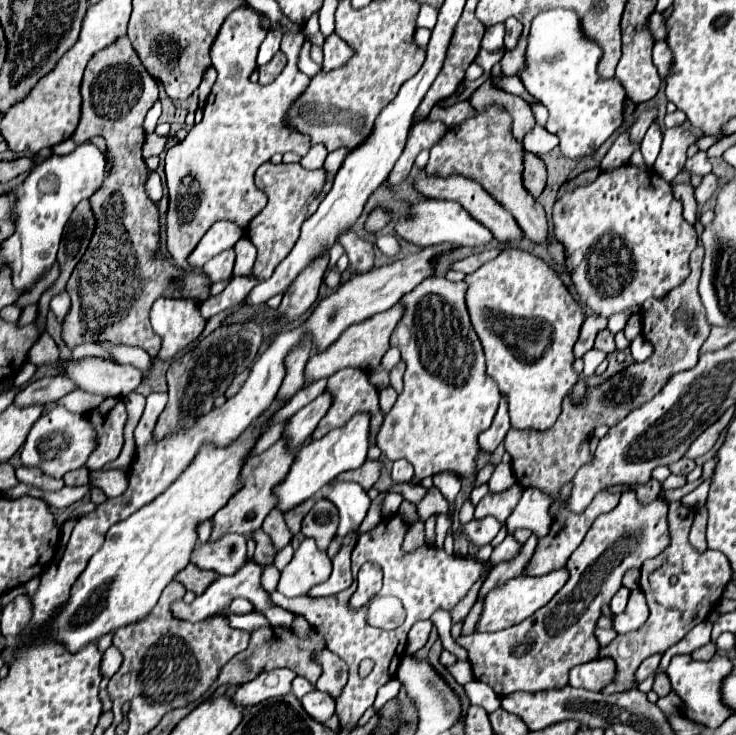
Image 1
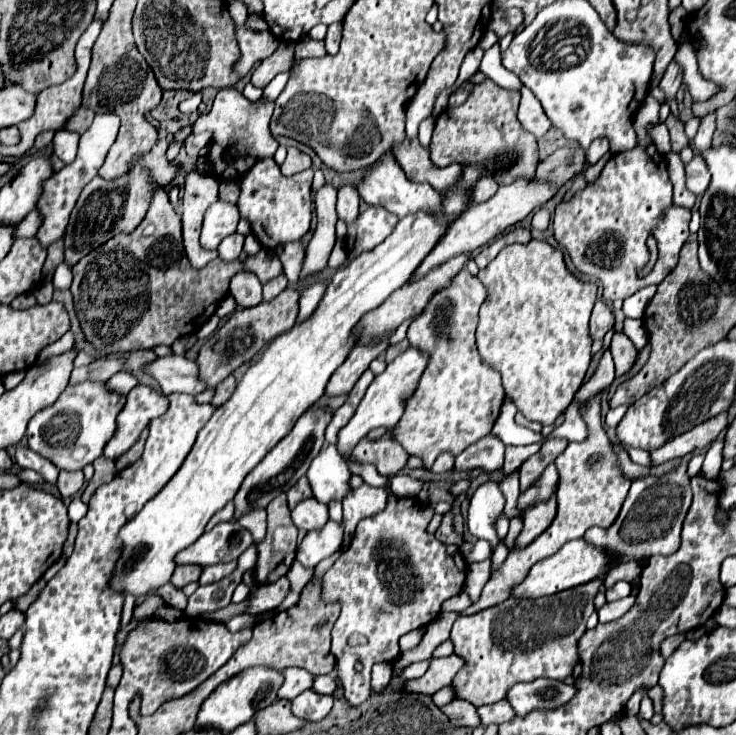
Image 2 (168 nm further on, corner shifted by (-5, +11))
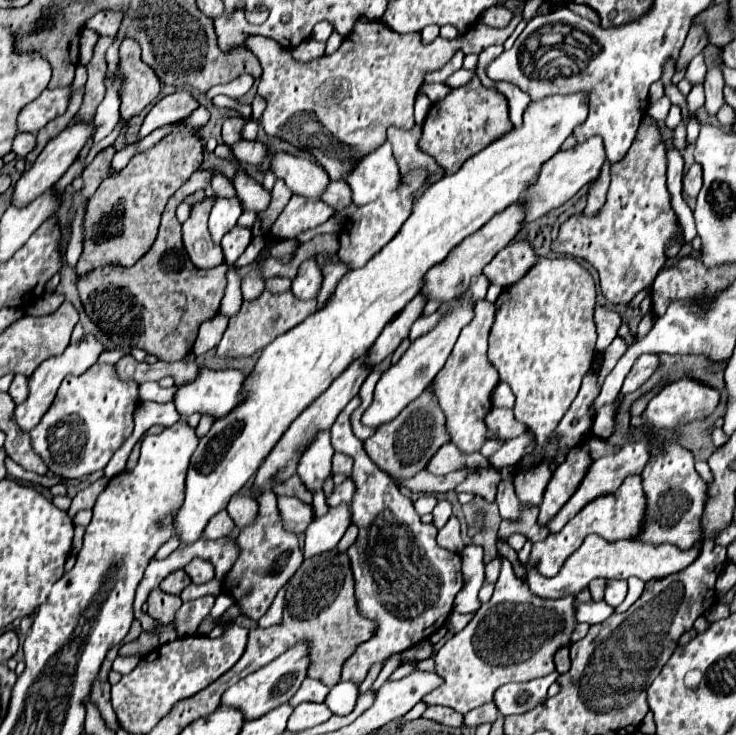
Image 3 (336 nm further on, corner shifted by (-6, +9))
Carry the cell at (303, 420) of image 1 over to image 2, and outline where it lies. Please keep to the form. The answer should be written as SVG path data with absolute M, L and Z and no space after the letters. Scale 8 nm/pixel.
M388 341L376 345L376 347L368 347L368 345L356 345L350 351L350 357L346 357L346 361L336 369L336 373L330 377L324 395L326 397L334 397L334 395L344 395L348 393L354 383L358 381L358 377L368 369L370 361L376 359L384 349L388 347Z

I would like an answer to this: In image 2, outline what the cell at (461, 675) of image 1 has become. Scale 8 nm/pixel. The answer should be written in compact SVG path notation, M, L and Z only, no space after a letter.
M452 653L448 657L436 657L430 661L428 671L420 679L404 681L404 689L432 695L438 689L450 685L452 679L456 677L456 673L462 669L462 665L464 665L464 661L456 653Z

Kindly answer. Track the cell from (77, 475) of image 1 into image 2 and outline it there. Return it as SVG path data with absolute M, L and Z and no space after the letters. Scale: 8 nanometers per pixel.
M60 471L58 477L58 489L62 497L72 497L74 493L80 491L84 485L84 473L82 471Z

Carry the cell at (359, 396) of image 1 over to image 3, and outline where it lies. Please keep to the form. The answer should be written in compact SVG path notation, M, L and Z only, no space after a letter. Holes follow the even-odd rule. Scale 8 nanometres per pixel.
M353 397L331 427L333 449L353 457L351 481L355 483L355 499L351 501L351 513L353 523L359 527L359 537L347 553L351 557L351 569L355 575L359 613L379 623L379 629L371 637L371 641L359 645L351 659L347 659L347 663L343 665L341 679L353 683L361 683L373 663L383 661L389 655L407 651L433 635L425 633L429 627L435 625L435 631L441 629L453 611L455 595L463 587L459 553L451 553L437 545L435 525L421 523L411 499L401 495L391 477L375 463L371 463L363 443L355 437L349 415L359 405L361 399ZM401 569L409 575L397 575L397 571Z

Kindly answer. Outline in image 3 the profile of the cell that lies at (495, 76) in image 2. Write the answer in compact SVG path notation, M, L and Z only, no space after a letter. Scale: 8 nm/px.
M459 69L459 71L455 71L449 79L445 79L445 85L449 87L449 89L455 89L455 87L461 87L463 83L467 83L467 79L471 79L475 73L473 71L467 71L467 69Z

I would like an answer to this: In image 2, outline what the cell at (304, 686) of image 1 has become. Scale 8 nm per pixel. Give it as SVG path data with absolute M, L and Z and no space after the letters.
M322 675L322 677L314 677L314 685L312 689L316 693L322 693L322 695L332 695L334 689L336 689L336 681L332 675Z

